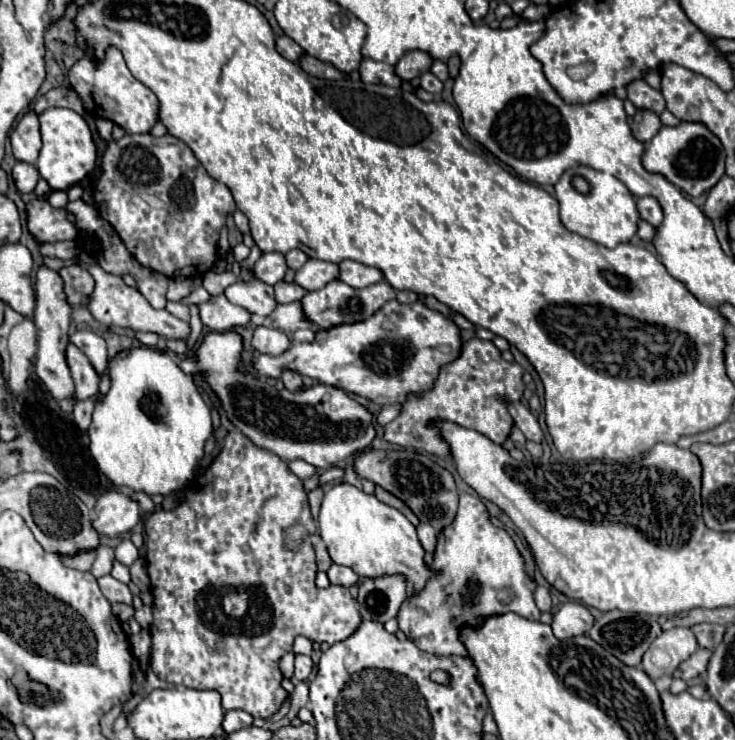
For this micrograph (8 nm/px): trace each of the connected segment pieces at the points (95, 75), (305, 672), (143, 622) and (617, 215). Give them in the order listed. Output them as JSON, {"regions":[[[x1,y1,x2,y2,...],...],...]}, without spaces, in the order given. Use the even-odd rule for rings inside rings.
{"regions":[[[110,47,106,59,96,63,90,57,82,57,68,73,72,89,80,95,86,111,92,117,104,117,120,125,126,133,148,133,154,123,158,123,158,99,156,95,132,77,124,57,118,49]],[[296,655,296,671,294,671,294,679,296,681,308,681,312,673,312,659,308,655]],[[144,605,142,609,138,609,138,611,134,613,134,617,136,617,136,621,140,623,142,629,148,629,150,623,152,623,152,609,150,609,148,605]],[[576,167,576,169,568,169,560,177,560,181,554,185,554,189,556,189,556,199,560,203,560,219,568,231,574,231,586,239,592,239,604,247,610,247,610,249,620,243,628,243,636,235,638,221,640,221,636,199,628,191,628,187,614,175,598,173,598,171,586,169,586,167],[576,175,584,177,590,183,588,195,582,195,574,189,572,179]]]}

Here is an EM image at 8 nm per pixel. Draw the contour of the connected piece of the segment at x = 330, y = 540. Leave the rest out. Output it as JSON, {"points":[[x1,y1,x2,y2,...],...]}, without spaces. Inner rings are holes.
{"points":[[338,483,324,493,318,531,328,547,334,563,350,567,360,577,382,577,382,575,402,575,412,583,414,593,420,593,428,577,438,575,424,561,424,549,418,541,416,527,394,507,382,505,374,495,362,489]]}

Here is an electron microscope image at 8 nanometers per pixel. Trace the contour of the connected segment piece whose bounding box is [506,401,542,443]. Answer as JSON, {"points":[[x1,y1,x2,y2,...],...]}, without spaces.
{"points":[[506,401,506,409,512,415,514,425,524,433,526,439,536,441,536,443,542,441,542,429,528,407,524,407,520,401]]}

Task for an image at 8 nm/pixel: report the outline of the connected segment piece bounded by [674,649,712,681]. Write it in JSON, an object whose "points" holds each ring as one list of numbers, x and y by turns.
{"points":[[698,649,696,653,692,653,676,671,674,677,680,677,684,681,690,681,694,677,700,677,702,673,706,673,706,665,710,661,712,651,710,649]]}

